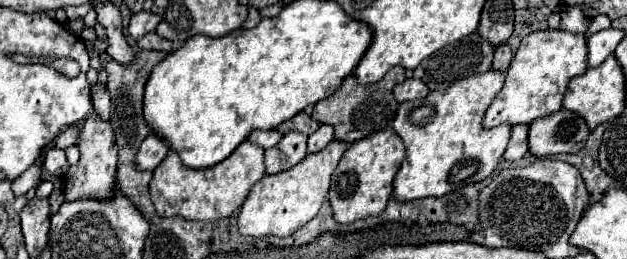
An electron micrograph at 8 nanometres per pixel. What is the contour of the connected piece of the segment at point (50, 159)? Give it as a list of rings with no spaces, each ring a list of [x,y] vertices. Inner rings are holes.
[[[51,148],[47,154],[45,154],[45,162],[43,162],[45,170],[51,174],[51,176],[65,176],[67,174],[67,158],[65,158],[65,152],[61,148]]]

